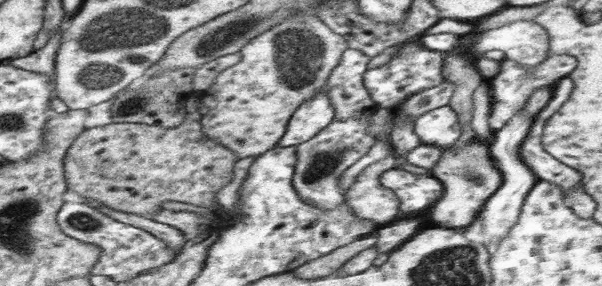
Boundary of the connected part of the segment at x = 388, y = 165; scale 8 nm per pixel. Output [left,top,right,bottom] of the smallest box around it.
[345,155,404,226]

